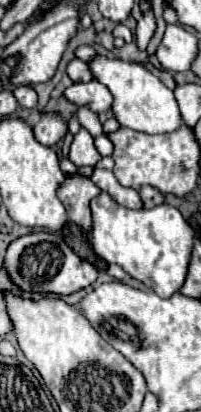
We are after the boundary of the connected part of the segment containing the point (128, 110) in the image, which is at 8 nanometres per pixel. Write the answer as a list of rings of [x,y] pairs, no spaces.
[[[96,54],[88,62],[88,66],[94,80],[102,82],[114,96],[112,112],[114,112],[114,118],[120,122],[120,126],[126,126],[130,130],[138,130],[144,134],[162,134],[162,132],[174,132],[176,128],[180,128],[182,116],[178,110],[174,92],[166,88],[142,64],[132,64],[118,58],[108,58],[104,54]]]

